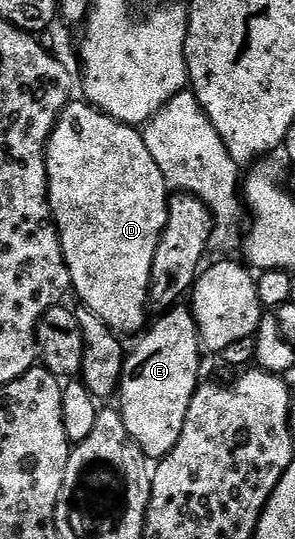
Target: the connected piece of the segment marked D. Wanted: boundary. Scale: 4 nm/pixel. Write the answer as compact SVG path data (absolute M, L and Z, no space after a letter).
M85 100L67 102L62 109L58 122L54 125L54 131L50 133L50 139L46 142L46 187L50 193L52 221L58 228L64 260L70 273L70 285L73 293L75 295L78 293L79 299L77 301L81 305L87 306L115 334L125 336L125 334L135 333L134 335L137 335L148 322L147 298L149 296L150 277L152 276L153 254L156 252L157 245L160 244L161 234L164 232L169 214L168 187L160 172L160 167L156 165L156 160L152 160L152 152L148 152L148 144L142 138L142 130L118 122Z

